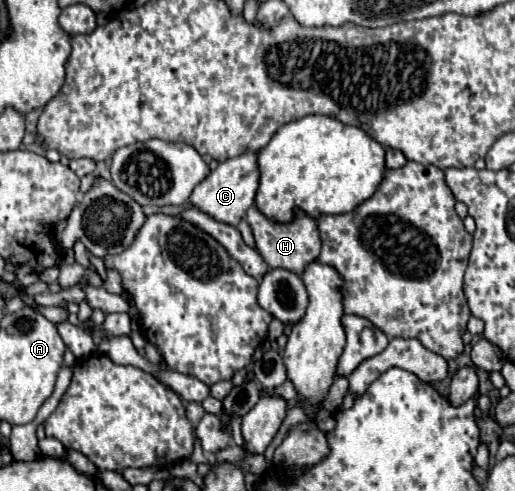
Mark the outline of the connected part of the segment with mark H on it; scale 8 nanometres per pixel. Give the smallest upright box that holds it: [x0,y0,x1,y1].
[246,204,320,274]

